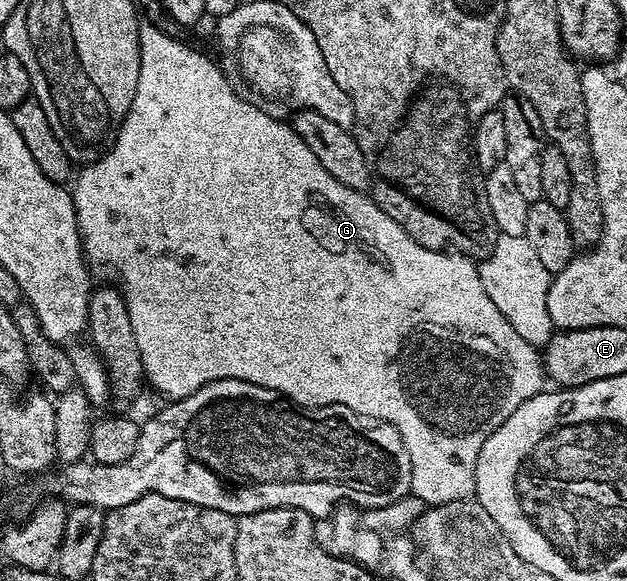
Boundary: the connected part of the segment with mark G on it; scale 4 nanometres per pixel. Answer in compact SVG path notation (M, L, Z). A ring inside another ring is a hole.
M143 23L139 26L139 46L141 47L141 71L137 75L137 95L133 95L133 103L121 123L119 133L115 136L113 147L107 153L104 153L98 161L92 161L89 165L84 165L74 174L73 192L71 198L75 204L75 214L79 224L79 237L83 240L83 255L87 258L87 268L91 271L92 278L102 279L104 282L111 283L116 279L115 273L119 276L118 284L123 290L123 298L129 307L129 323L133 323L133 336L137 338L137 351L141 355L143 372L146 380L151 381L151 385L159 393L164 393L167 399L171 401L180 401L182 397L187 397L193 391L197 391L205 383L213 383L217 379L241 379L245 383L253 383L257 387L265 387L277 391L281 396L287 397L295 405L305 407L317 407L318 405L344 405L349 407L353 412L361 414L362 417L371 417L374 421L387 421L401 435L401 443L405 443L405 451L409 451L409 463L411 464L411 493L422 499L424 506L444 505L454 501L466 501L475 492L475 468L477 467L477 455L485 443L485 439L525 399L533 395L544 392L545 370L541 362L541 353L536 346L530 345L525 339L521 339L513 327L509 325L509 320L501 315L496 304L489 299L485 293L485 287L481 283L479 266L470 256L454 251L444 251L442 249L430 249L417 239L413 239L407 234L400 225L381 207L376 205L374 200L366 192L350 189L345 183L341 183L321 167L316 155L305 145L305 140L301 139L297 131L285 120L274 121L269 114L263 109L258 109L255 105L250 105L247 101L242 101L237 94L231 90L231 85L227 82L227 77L206 57L203 53L198 53L195 49L190 49L187 45L182 45L175 37L170 37L169 32L150 23Z

